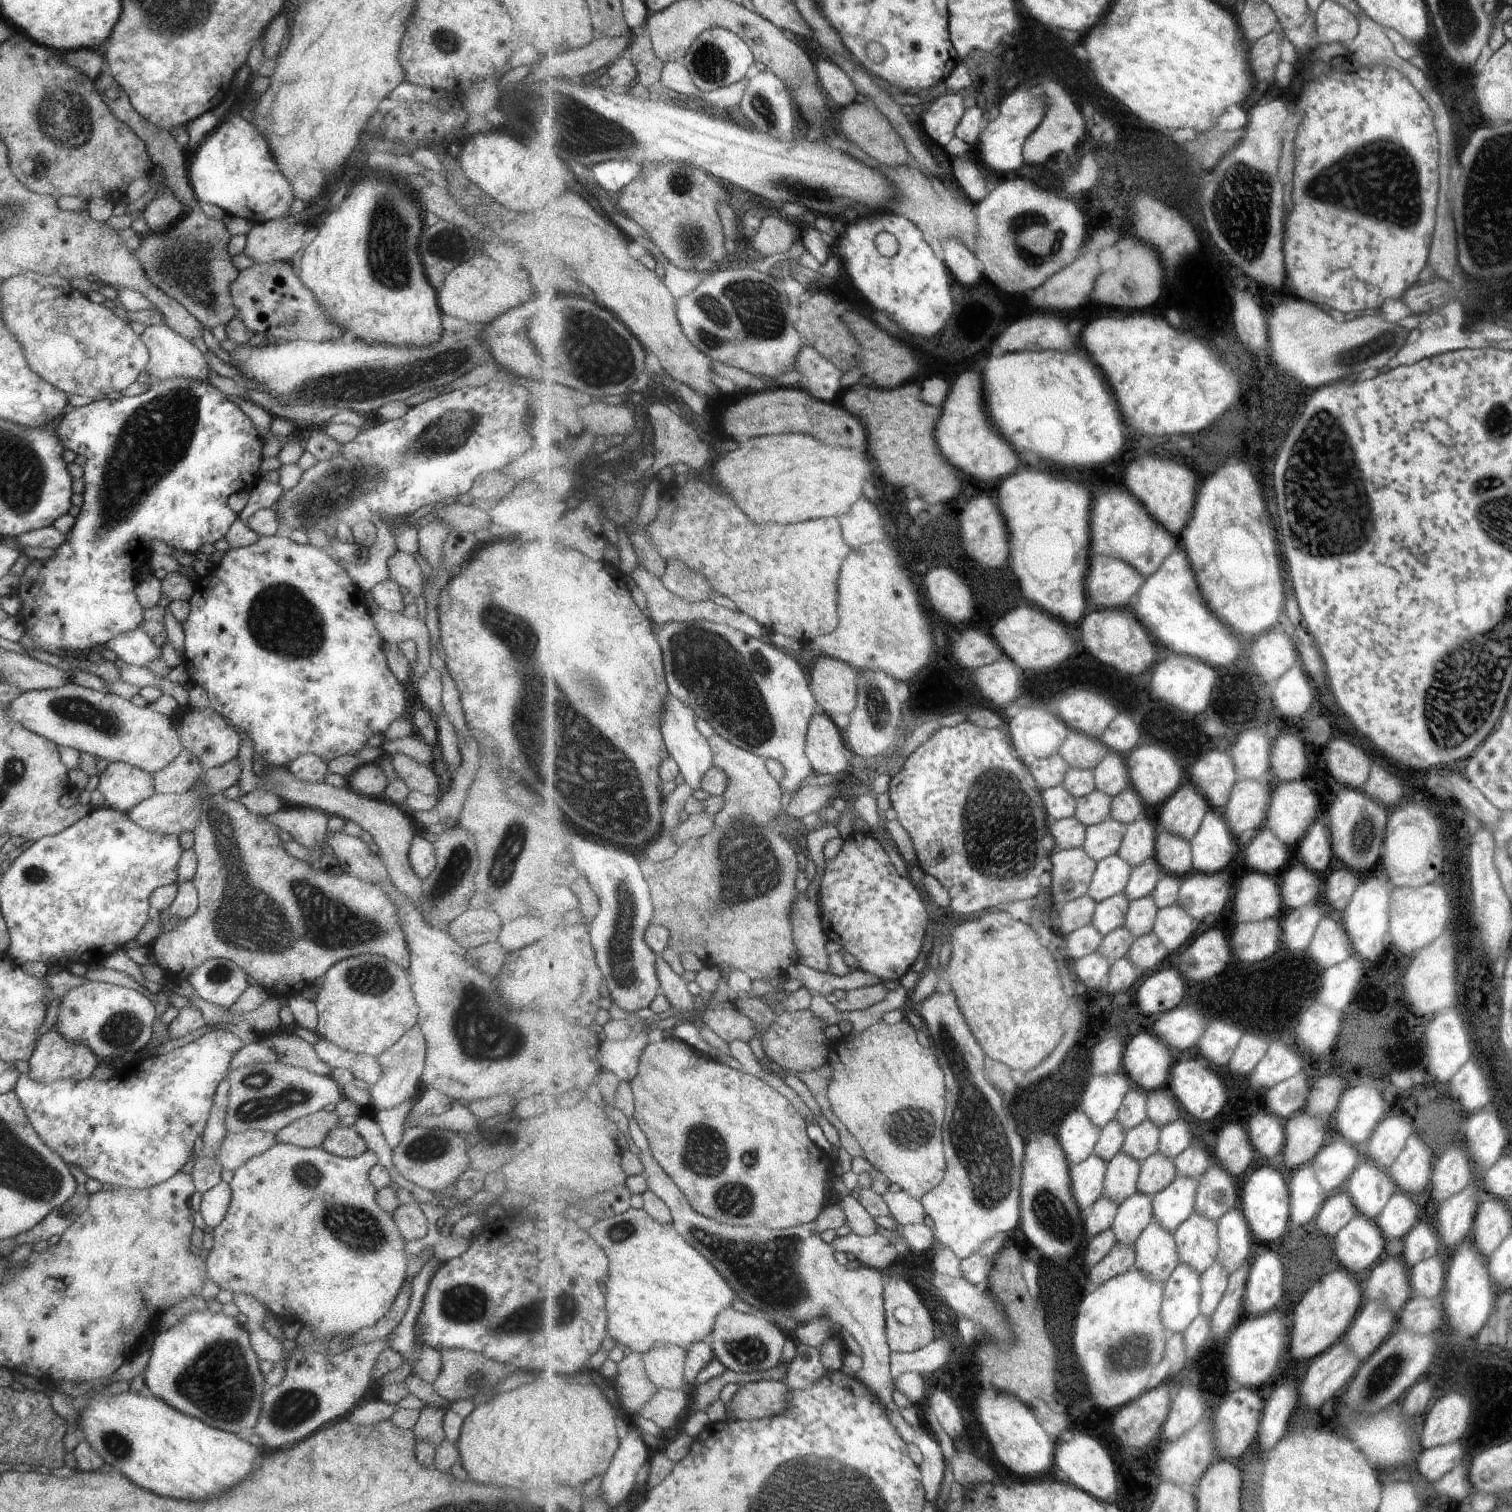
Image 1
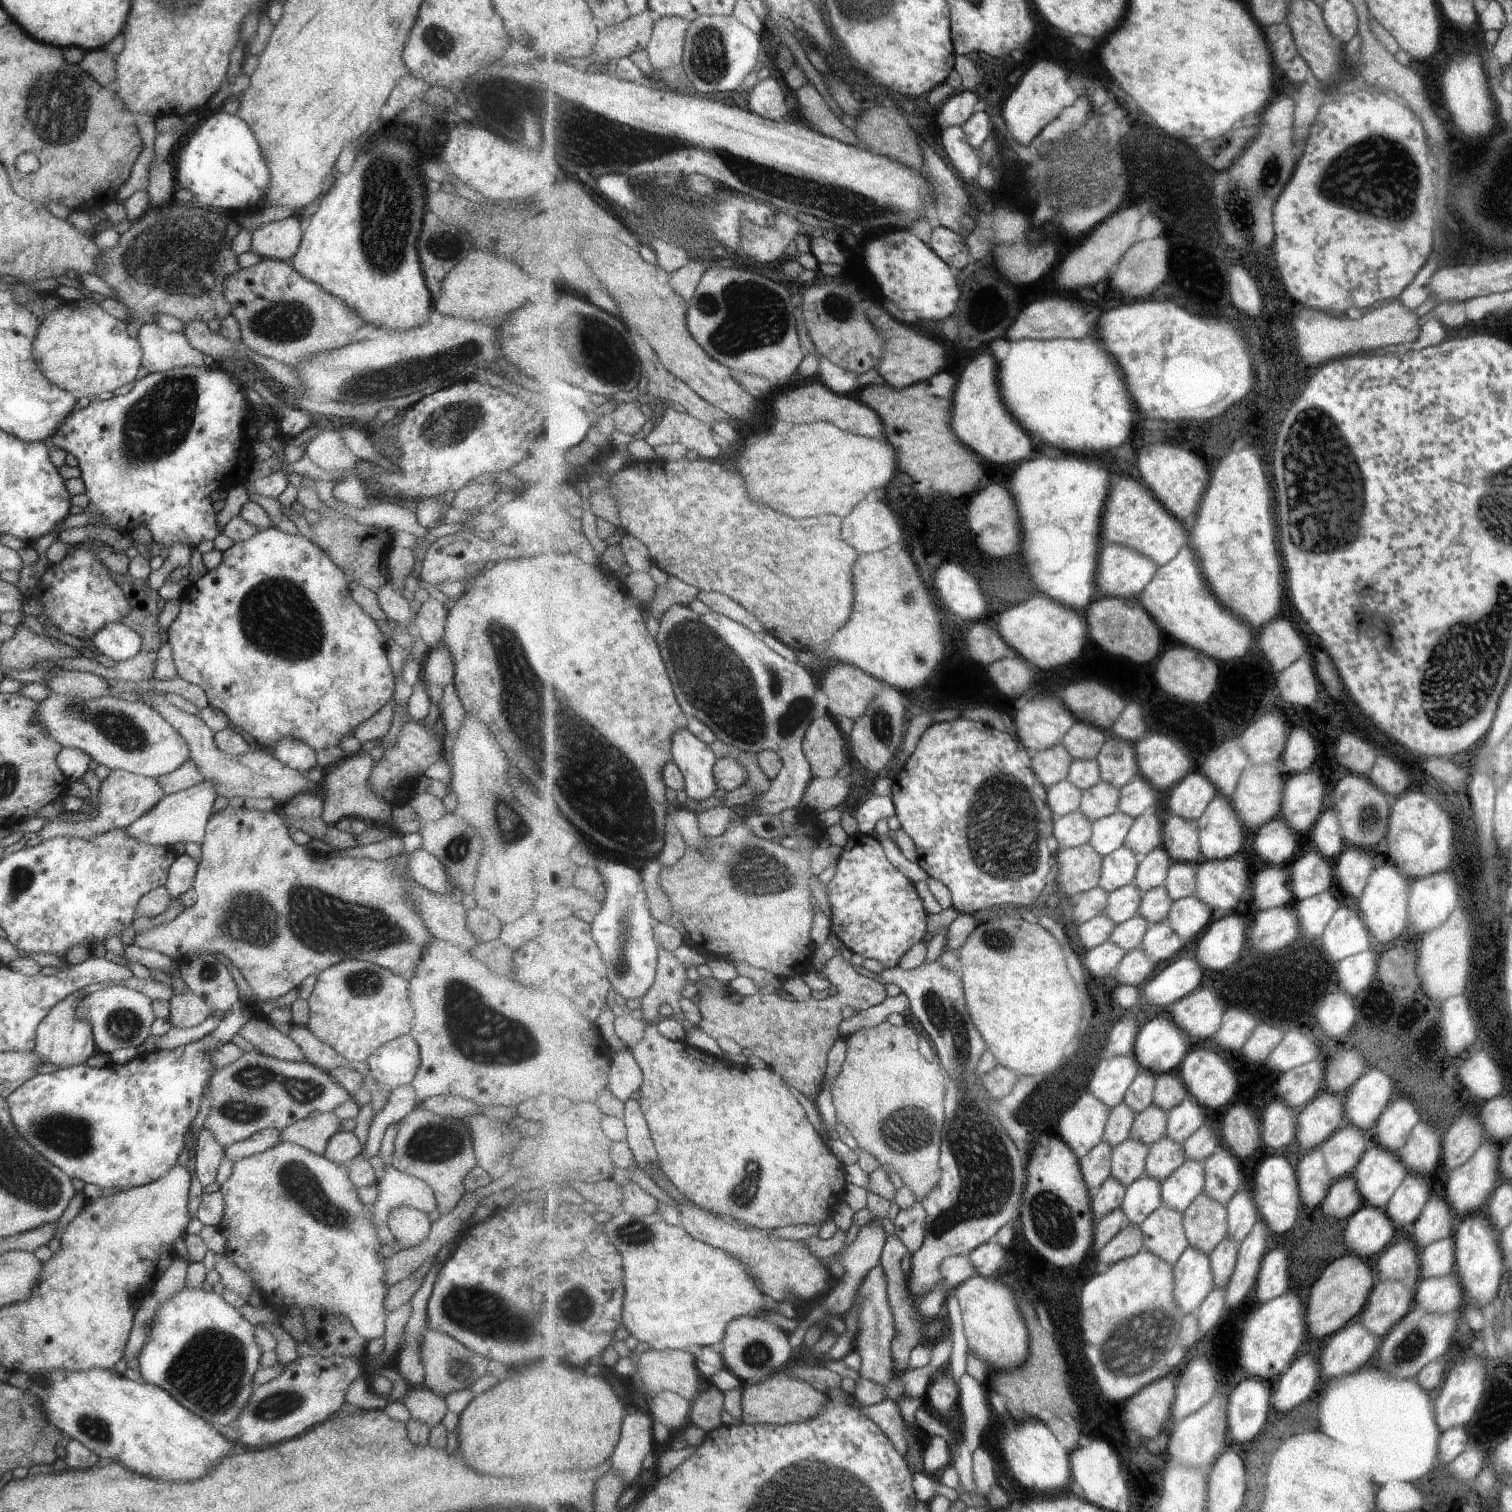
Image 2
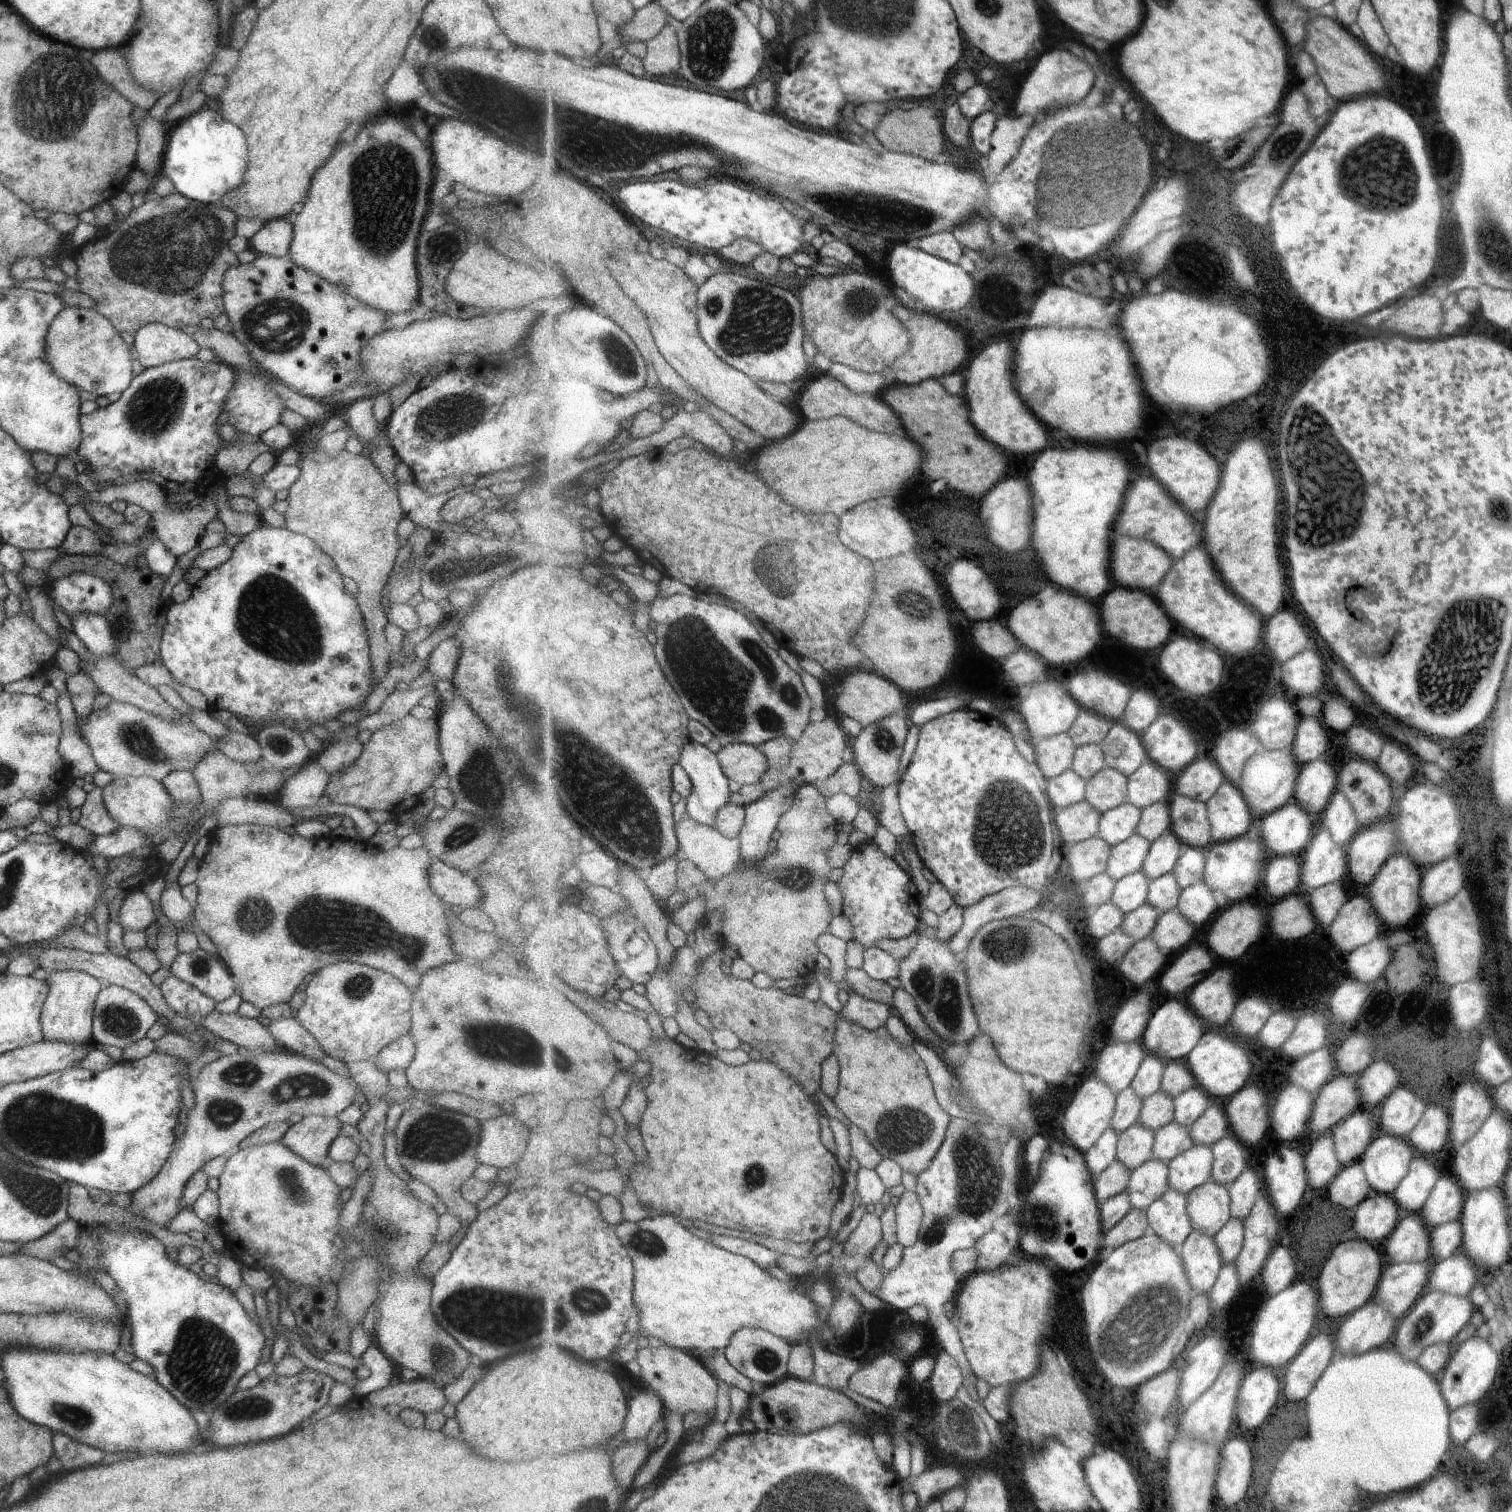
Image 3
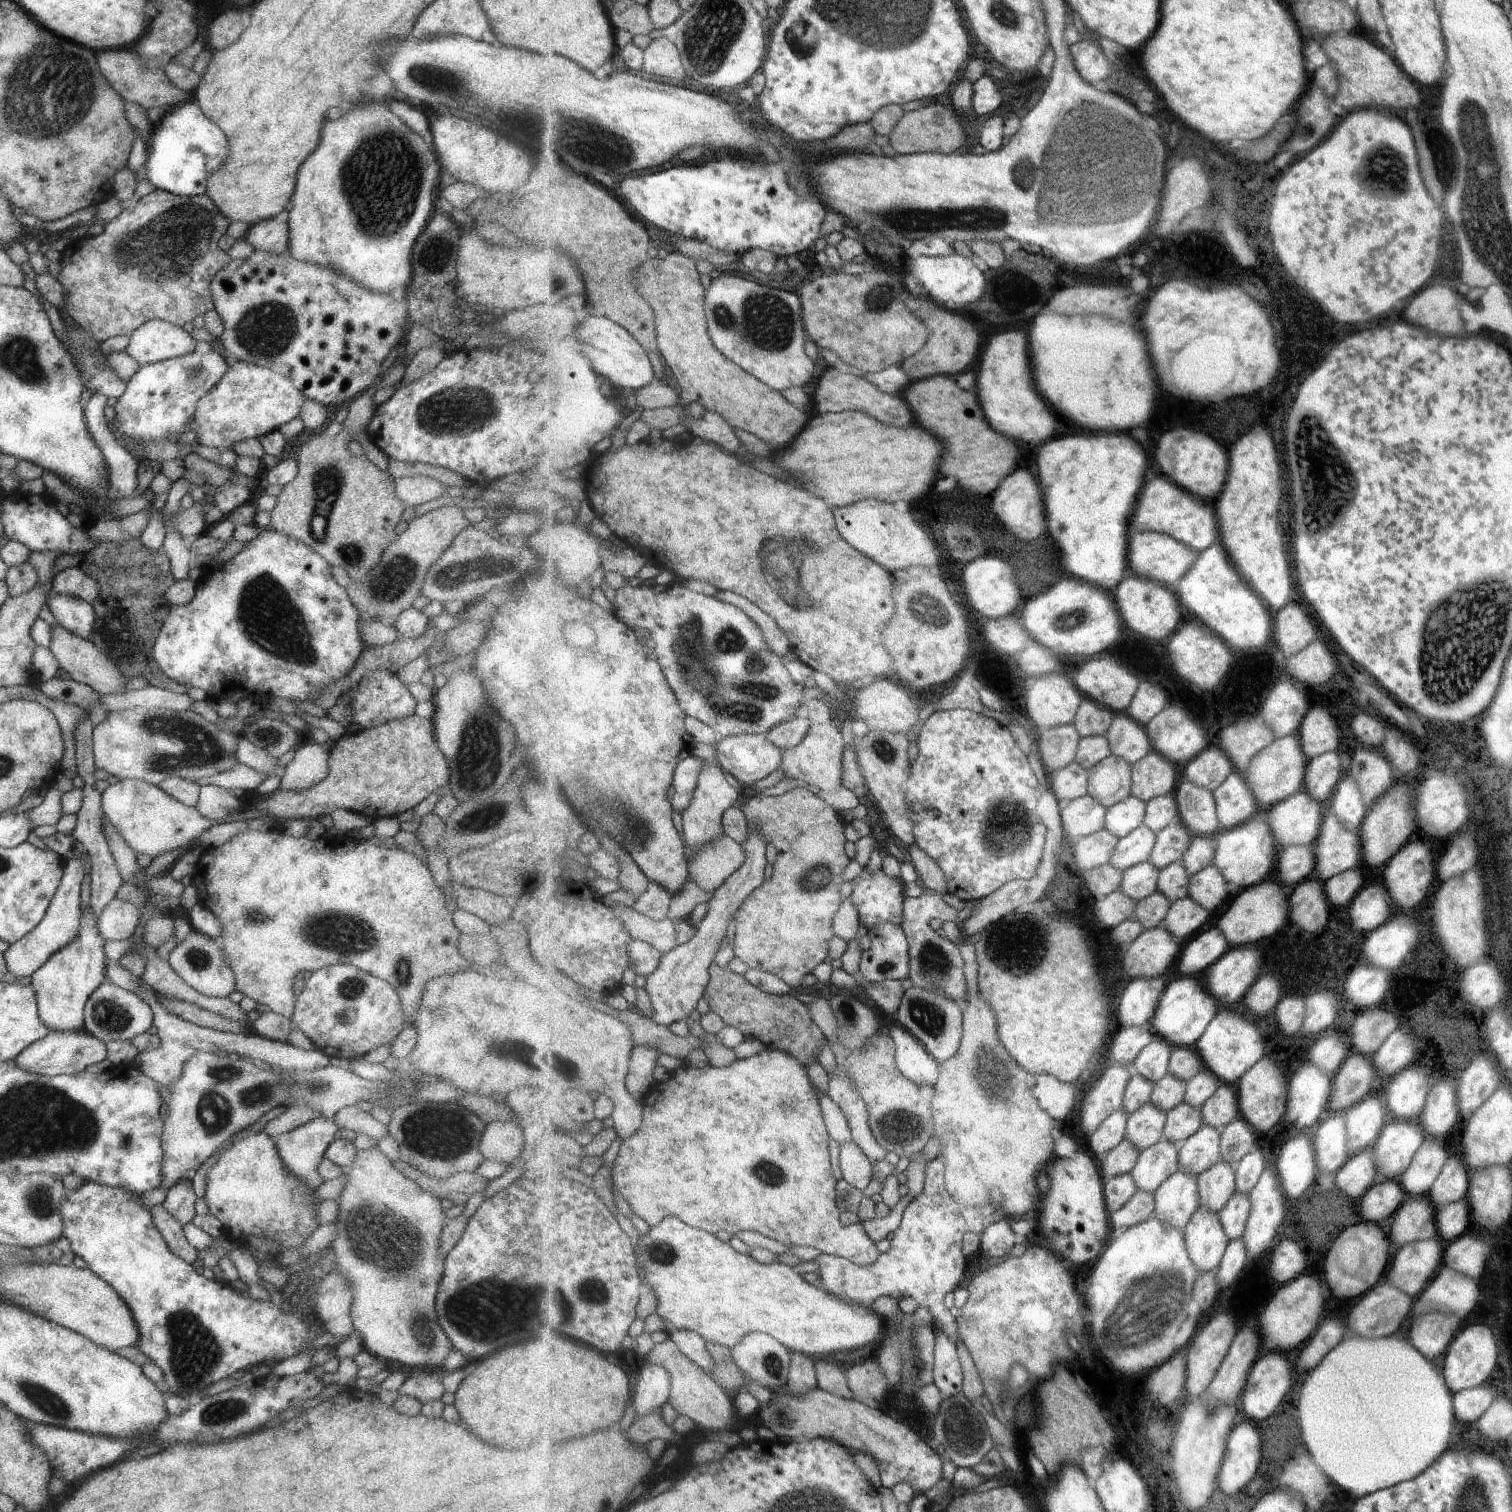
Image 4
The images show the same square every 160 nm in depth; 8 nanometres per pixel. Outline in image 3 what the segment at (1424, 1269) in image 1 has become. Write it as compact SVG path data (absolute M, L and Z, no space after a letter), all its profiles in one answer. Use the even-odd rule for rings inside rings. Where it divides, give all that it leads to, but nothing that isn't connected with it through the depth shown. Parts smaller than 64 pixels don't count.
M1458 1220L1445 1223L1429 1232L1429 1254L1431 1258L1445 1260L1457 1252L1460 1244L1460 1222Z

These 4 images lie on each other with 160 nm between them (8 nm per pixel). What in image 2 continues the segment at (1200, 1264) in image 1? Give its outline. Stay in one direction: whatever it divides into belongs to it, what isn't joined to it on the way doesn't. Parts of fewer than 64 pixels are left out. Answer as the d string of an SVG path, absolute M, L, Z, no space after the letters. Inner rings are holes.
M1202 1193L1184 1214L1189 1245L1210 1256L1229 1234L1228 1206Z

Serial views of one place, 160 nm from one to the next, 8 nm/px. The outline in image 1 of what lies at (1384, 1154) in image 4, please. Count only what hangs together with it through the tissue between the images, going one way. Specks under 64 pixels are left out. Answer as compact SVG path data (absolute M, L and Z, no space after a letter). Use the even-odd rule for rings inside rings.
M1366 1158L1347 1180L1347 1196L1351 1198L1351 1204L1367 1218L1379 1216L1396 1190L1397 1186L1386 1172Z

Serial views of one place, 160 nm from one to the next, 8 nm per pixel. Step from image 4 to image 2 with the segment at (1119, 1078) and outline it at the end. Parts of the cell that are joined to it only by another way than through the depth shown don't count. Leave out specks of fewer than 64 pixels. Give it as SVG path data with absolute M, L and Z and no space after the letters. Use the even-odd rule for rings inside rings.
M1083 1094L1077 1106L1060 1118L1057 1135L1067 1142L1075 1156L1081 1160L1104 1142L1105 1128L1111 1111L1097 1096Z

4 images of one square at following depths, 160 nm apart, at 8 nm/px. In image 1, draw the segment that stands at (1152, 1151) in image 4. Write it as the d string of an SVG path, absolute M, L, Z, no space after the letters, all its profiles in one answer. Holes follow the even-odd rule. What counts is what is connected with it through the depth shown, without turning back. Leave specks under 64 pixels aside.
M1137 1192L1118 1206L1118 1214L1112 1230L1118 1244L1133 1246L1143 1235L1143 1230L1156 1222L1152 1196Z

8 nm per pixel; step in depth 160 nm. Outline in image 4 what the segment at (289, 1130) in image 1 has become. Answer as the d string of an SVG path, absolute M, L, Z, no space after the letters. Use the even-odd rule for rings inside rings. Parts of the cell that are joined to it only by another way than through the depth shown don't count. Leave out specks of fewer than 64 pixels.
M317 1116L273 1138L275 1148L288 1173L300 1178L310 1189L317 1189L324 1181L318 1173L319 1163L324 1158L324 1152L329 1143L336 1139L336 1132L339 1129L332 1119Z

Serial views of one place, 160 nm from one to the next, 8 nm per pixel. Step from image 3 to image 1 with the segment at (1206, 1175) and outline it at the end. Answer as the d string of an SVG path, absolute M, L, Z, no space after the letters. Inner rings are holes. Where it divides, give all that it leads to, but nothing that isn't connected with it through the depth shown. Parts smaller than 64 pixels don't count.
M1180 1175L1165 1190L1153 1195L1156 1222L1163 1224L1167 1232L1176 1233L1177 1228L1196 1213L1198 1188L1197 1177Z

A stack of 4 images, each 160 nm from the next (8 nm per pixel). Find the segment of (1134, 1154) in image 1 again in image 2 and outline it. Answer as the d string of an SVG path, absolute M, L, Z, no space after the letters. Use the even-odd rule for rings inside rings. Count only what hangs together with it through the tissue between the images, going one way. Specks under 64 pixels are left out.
M1157 1104L1149 1106L1147 1110L1137 1114L1130 1138L1150 1146L1155 1142L1161 1142L1168 1135L1168 1118L1167 1110L1159 1108Z

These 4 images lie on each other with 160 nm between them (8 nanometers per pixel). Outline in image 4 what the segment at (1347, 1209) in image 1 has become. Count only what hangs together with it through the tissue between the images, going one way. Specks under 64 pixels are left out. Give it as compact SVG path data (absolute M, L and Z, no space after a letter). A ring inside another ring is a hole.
M1369 1149L1349 1158L1335 1171L1335 1186L1351 1198L1361 1198L1373 1184L1373 1156Z

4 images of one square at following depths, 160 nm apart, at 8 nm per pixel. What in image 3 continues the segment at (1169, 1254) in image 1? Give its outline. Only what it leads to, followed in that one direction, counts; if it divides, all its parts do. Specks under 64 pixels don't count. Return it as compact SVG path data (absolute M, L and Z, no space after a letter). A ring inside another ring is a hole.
M1170 1188L1165 1195L1148 1208L1149 1230L1180 1249L1194 1231L1188 1196Z

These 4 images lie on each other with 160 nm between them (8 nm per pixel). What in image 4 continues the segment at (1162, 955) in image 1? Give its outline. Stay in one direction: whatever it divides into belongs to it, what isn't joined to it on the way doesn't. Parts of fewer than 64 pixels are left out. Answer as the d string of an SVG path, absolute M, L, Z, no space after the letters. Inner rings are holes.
M1188 896L1172 904L1163 927L1179 941L1192 938L1198 934L1197 930L1209 920L1209 913L1195 899Z

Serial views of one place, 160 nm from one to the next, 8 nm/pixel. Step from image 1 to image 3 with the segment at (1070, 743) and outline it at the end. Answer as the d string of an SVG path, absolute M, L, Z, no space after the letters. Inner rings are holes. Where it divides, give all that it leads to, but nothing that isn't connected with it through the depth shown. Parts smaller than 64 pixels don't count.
M1081 707L1078 719L1075 720L1068 733L1077 748L1085 745L1103 744L1114 721L1091 709Z

